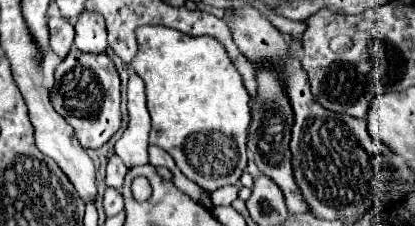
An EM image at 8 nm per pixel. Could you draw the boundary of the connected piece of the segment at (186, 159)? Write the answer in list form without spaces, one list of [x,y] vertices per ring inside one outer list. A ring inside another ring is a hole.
[[[139,27],[135,35],[139,51],[129,67],[145,83],[147,109],[151,115],[149,143],[163,147],[187,179],[211,193],[225,185],[237,185],[241,173],[247,169],[245,143],[251,125],[251,109],[241,75],[229,59],[225,47],[213,37],[189,37],[169,27]]]

